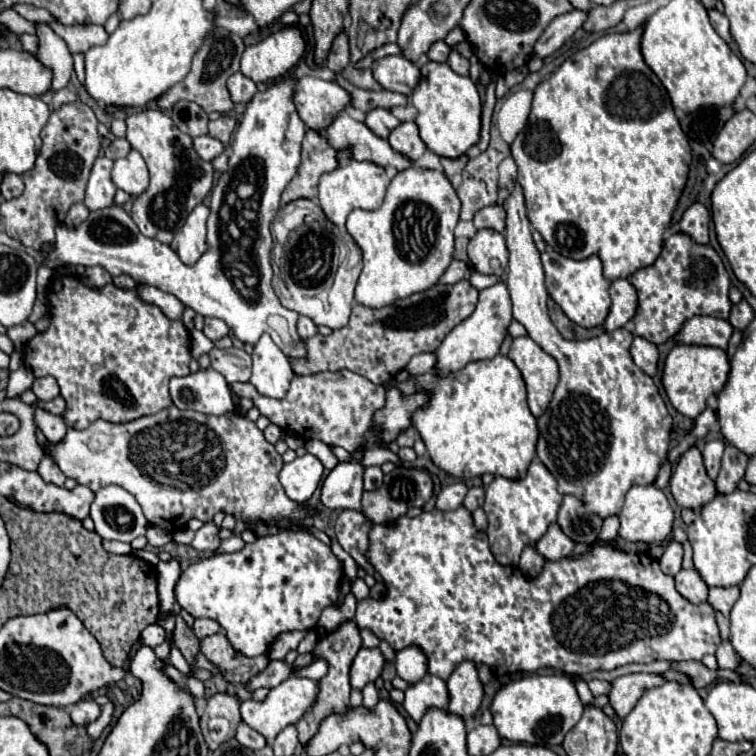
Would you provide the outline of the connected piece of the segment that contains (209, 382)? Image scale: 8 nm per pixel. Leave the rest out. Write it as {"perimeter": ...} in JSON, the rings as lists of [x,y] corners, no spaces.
{"perimeter":[[[213,368],[199,370],[185,378],[173,378],[169,388],[173,404],[181,410],[195,410],[207,416],[223,416],[235,410],[227,380]]]}

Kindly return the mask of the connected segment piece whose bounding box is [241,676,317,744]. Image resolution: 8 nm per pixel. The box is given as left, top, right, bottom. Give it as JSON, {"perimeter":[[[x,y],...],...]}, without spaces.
{"perimeter":[[[291,676],[291,678],[283,680],[279,686],[271,688],[263,702],[255,702],[255,700],[241,702],[241,720],[249,728],[253,728],[255,732],[263,734],[269,740],[269,744],[271,744],[275,740],[275,736],[285,726],[295,724],[307,712],[307,708],[311,708],[311,704],[315,702],[315,692],[317,692],[317,682],[315,680],[301,678],[301,676]]]}

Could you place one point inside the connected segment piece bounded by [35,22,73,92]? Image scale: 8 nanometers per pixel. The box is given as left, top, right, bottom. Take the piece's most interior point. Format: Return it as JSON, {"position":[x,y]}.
{"position":[53,51]}

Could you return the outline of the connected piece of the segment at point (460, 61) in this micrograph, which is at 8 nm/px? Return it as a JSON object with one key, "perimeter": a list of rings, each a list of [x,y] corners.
{"perimeter":[[[451,52],[451,56],[449,56],[449,60],[447,60],[447,64],[457,72],[457,74],[461,74],[461,76],[469,76],[469,60],[467,58],[463,58],[459,52]]]}

